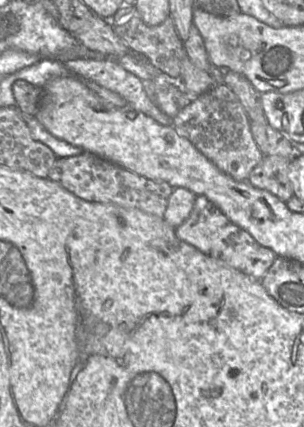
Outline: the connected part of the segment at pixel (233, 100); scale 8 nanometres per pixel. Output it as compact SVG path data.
M223 84L214 85L209 91L182 108L172 119L172 126L178 135L188 139L218 169L237 181L247 180L254 167L264 158L252 136L251 122L243 106L233 91Z

